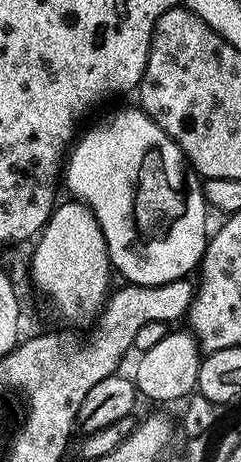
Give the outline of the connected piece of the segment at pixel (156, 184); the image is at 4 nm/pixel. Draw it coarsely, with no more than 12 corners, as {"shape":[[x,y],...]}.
{"shape":[[138,106],[76,138],[74,198],[127,283],[190,276],[200,176]]}

